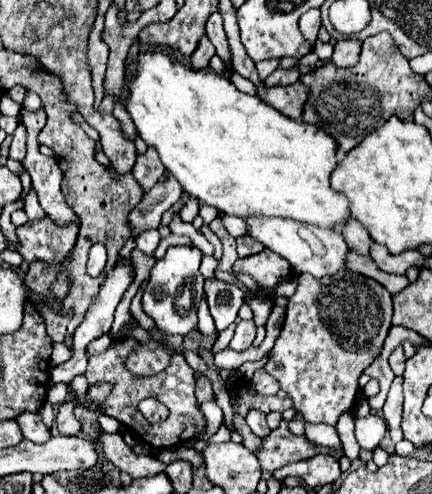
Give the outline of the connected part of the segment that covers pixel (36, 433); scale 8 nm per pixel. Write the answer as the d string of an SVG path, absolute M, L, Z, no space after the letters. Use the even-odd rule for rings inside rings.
M24 412L20 414L20 418L16 418L22 434L26 440L32 440L32 442L46 442L50 438L50 430L44 426L40 414L32 414L32 412Z

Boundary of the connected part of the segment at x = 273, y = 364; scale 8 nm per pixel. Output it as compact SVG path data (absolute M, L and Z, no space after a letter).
M352 270L328 278L300 274L298 288L288 298L282 332L264 368L280 382L306 422L336 426L340 414L354 408L358 378L380 354L390 326L392 296L380 282Z

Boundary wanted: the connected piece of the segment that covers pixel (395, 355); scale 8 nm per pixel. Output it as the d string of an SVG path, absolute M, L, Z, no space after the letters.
M398 346L398 348L390 354L390 368L392 368L392 372L394 372L396 376L402 376L402 372L404 372L404 362L406 362L406 358L404 358L404 348Z

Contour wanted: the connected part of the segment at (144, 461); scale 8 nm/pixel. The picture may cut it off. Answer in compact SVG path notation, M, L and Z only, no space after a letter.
M104 432L100 436L100 448L104 450L104 456L114 466L118 466L122 472L130 474L132 478L148 478L148 476L164 472L164 468L166 468L166 464L162 460L158 460L156 456L134 454L120 434Z

